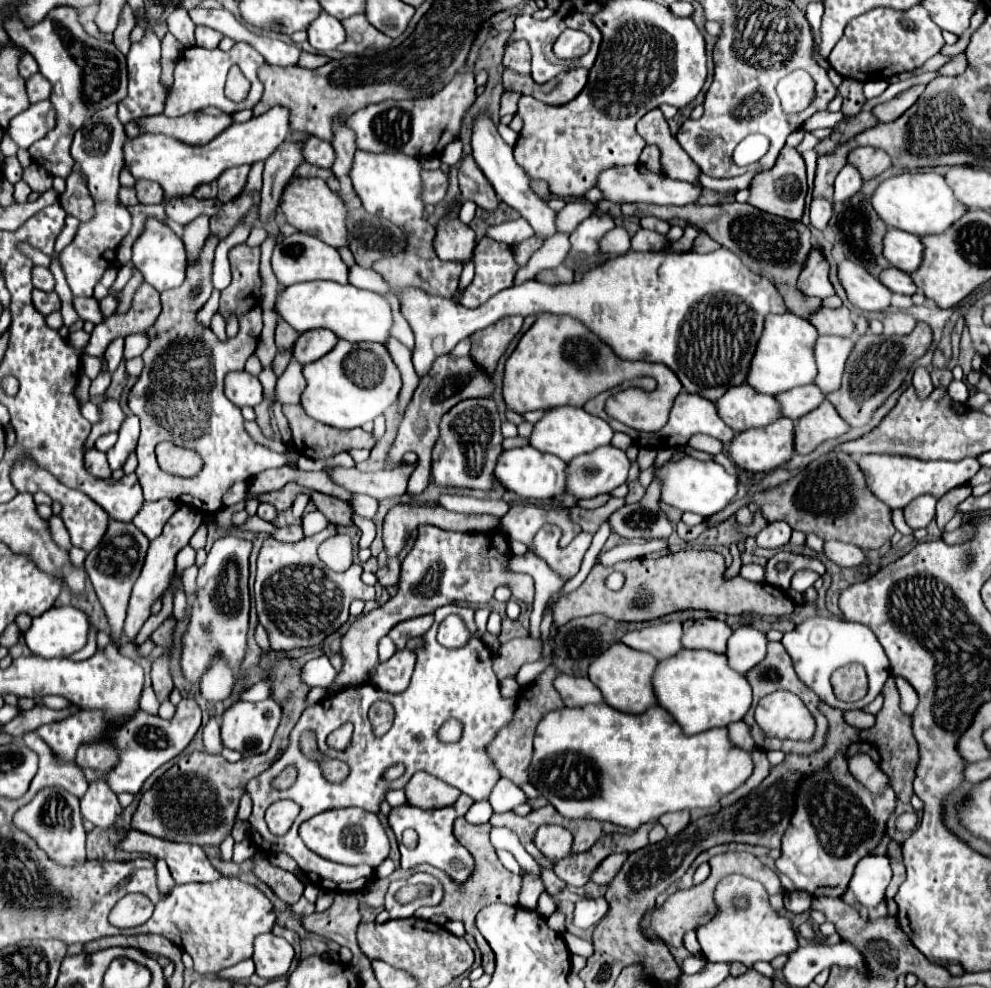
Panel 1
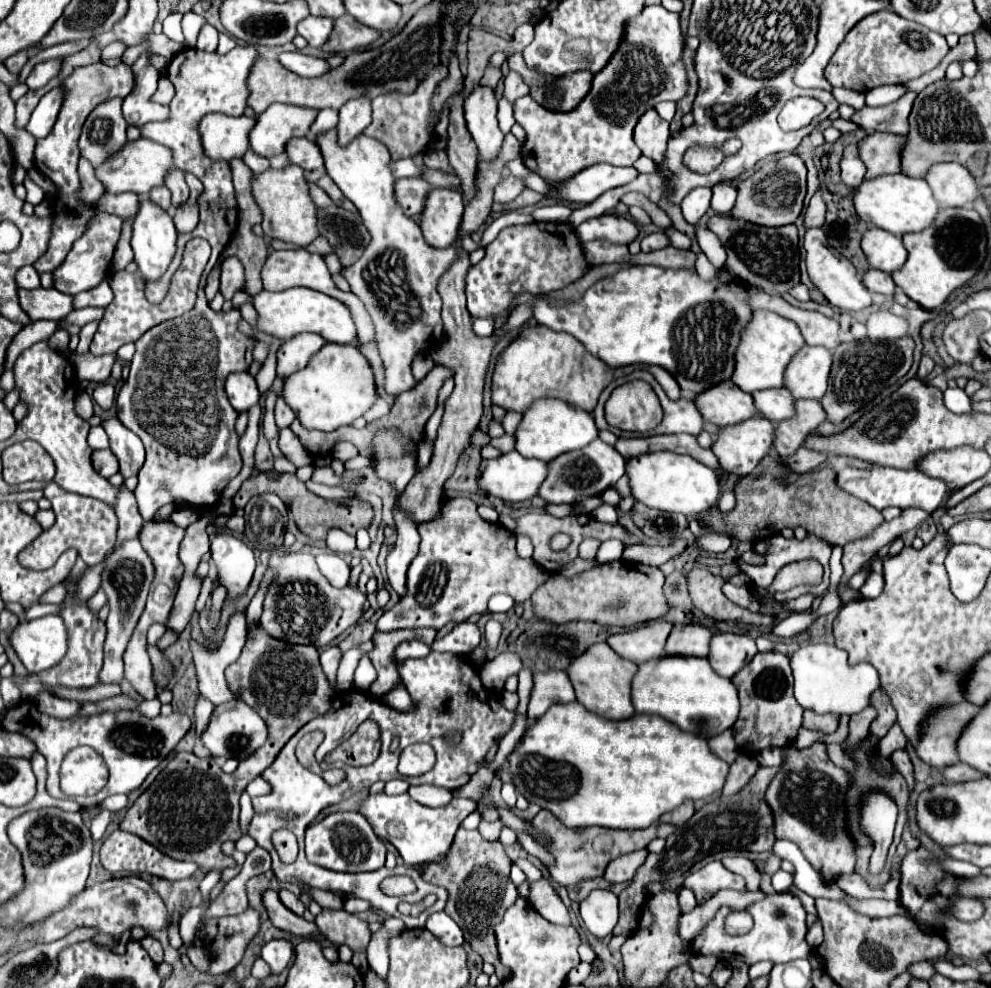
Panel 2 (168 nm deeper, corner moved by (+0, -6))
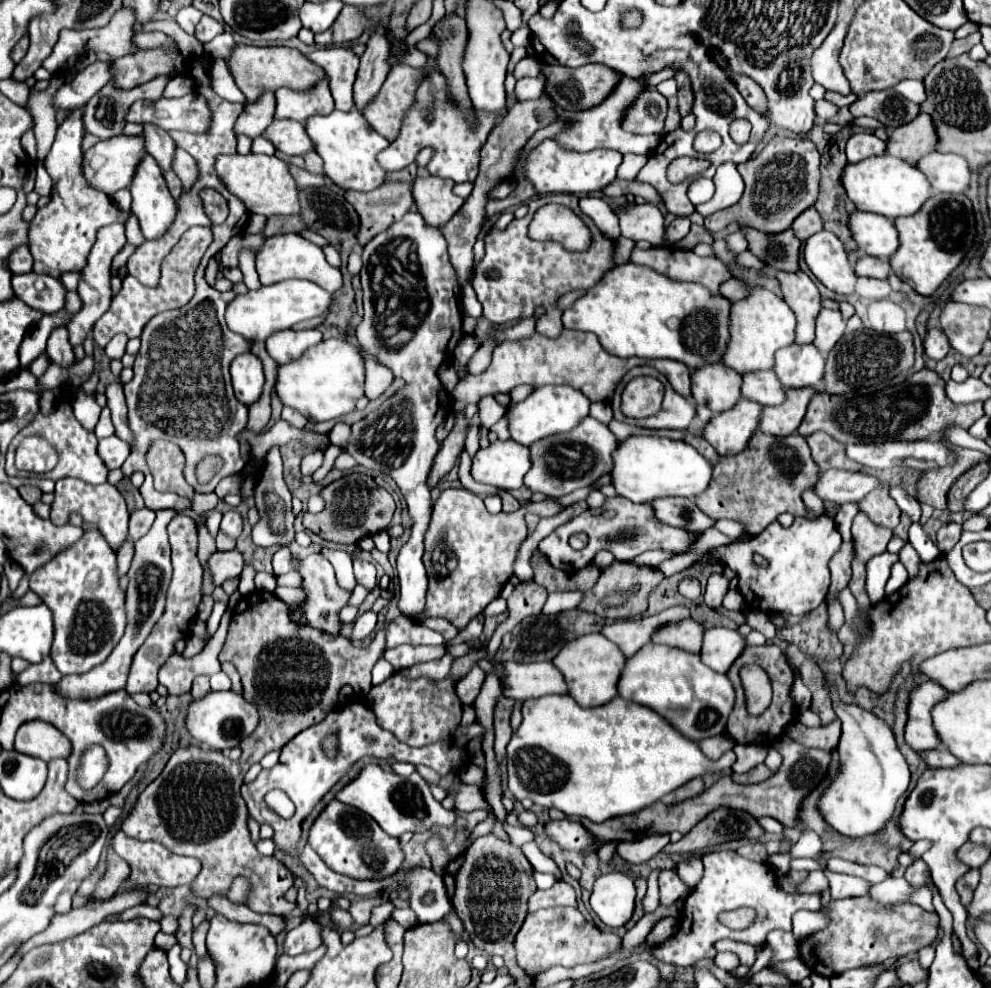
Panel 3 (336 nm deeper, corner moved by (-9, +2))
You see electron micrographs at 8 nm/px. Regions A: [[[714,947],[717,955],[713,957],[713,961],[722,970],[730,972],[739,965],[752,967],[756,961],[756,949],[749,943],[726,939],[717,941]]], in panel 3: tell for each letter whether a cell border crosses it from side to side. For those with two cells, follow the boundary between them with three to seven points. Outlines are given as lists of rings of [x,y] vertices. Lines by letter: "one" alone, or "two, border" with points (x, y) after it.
A: two, border (717, 953), (723, 951), (733, 952), (737, 956), (739, 964)

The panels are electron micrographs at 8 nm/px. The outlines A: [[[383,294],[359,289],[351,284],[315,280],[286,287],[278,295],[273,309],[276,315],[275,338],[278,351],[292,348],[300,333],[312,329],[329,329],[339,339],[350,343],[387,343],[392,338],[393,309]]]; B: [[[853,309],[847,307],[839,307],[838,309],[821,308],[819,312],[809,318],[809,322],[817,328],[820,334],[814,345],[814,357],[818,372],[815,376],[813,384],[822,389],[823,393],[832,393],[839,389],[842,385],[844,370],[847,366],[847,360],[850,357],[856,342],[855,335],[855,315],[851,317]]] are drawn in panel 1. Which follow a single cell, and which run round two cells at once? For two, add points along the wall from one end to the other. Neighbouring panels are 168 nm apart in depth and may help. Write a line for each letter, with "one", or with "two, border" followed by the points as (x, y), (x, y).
A: two, border (275, 306), (277, 313), (299, 333)
B: two, border (820, 336), (837, 335), (854, 337)

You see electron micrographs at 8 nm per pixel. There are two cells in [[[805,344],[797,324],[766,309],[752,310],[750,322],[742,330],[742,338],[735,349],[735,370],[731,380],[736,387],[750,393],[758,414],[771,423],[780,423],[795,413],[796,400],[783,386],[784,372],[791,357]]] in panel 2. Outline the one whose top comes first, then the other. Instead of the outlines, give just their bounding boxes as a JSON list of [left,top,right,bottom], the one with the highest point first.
[[731,309,805,393],[750,386,796,423]]

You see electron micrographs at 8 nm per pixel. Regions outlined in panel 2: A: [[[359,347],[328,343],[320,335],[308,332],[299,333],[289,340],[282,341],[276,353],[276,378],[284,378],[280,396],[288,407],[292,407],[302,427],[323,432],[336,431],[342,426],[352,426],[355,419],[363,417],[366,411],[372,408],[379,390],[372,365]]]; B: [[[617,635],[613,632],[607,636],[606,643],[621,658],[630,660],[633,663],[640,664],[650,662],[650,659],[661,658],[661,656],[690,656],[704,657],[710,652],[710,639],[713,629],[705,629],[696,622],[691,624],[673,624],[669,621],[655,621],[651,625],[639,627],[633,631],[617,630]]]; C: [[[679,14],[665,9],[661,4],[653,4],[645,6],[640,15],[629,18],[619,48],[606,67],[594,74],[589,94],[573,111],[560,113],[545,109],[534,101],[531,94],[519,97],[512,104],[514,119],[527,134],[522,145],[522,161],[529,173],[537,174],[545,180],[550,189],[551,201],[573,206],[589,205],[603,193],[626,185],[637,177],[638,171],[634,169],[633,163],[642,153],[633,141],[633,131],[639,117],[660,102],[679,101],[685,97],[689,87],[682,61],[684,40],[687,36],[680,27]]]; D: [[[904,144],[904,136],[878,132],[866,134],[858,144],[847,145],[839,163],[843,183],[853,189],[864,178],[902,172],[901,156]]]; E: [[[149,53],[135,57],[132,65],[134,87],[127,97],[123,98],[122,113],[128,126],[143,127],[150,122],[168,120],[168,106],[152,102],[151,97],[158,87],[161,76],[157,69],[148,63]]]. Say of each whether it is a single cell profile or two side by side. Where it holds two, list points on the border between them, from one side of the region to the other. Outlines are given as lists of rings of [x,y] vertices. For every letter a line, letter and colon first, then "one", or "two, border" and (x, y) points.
A: two, border (326, 342), (301, 370), (283, 377)
B: two, border (674, 625), (663, 647), (665, 655)
C: two, border (632, 166), (597, 162), (586, 166), (562, 181), (544, 179)
D: two, border (858, 144), (859, 157), (865, 166), (865, 177)
E: one

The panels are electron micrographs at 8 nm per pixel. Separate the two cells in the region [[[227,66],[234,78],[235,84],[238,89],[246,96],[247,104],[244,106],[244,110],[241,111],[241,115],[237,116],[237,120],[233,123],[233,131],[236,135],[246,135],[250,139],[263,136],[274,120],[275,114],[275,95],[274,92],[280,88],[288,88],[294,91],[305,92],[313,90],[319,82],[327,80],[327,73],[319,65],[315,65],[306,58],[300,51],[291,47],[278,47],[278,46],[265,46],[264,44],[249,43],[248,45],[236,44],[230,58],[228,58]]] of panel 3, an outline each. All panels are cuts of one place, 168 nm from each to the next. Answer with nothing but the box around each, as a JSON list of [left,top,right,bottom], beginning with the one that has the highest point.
[[227,44,327,104],[233,92,275,139]]

